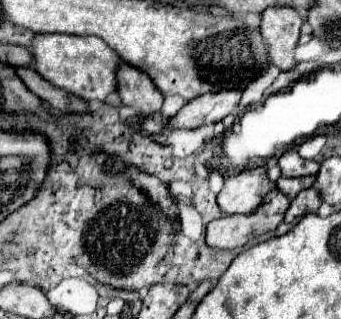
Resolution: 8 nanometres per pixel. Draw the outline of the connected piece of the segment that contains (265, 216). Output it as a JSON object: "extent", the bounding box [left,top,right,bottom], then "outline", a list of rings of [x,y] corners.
{"extent":[205,188,289,250],"outline":[[[273,188],[271,192],[267,192],[257,210],[249,214],[231,214],[211,220],[207,224],[205,242],[209,248],[219,250],[241,248],[253,238],[273,232],[281,224],[287,208],[289,198],[283,196],[283,192],[279,192],[277,188]]]}

